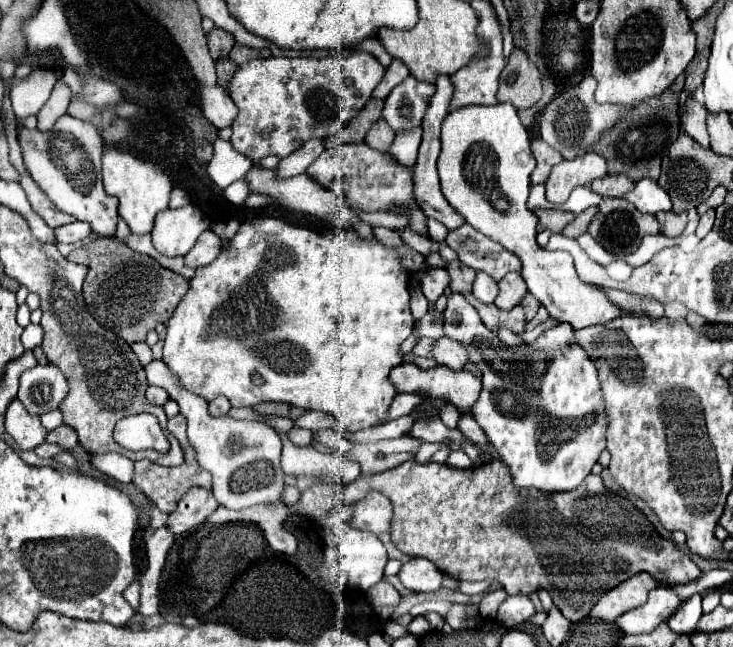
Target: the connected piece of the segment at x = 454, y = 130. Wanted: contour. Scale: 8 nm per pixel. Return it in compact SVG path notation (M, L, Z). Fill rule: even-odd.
M511 103L497 105L467 105L451 111L441 125L441 155L439 177L441 191L449 205L477 231L489 239L501 243L507 251L515 253L521 263L521 275L531 295L535 295L557 321L567 321L575 329L607 323L621 315L621 309L613 305L605 293L579 281L573 259L565 251L541 251L535 241L537 219L527 209L529 175L535 169L535 157L531 153L531 141L527 129L517 117L517 109ZM505 199L509 207L499 211L495 203Z

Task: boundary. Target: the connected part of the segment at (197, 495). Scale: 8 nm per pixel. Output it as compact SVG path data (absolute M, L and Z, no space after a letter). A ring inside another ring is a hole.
M193 487L181 497L179 507L169 515L167 525L171 527L171 531L175 535L181 535L183 531L189 531L189 529L197 527L199 523L207 521L207 517L217 507L219 507L219 503L215 501L211 491L201 489L201 487Z

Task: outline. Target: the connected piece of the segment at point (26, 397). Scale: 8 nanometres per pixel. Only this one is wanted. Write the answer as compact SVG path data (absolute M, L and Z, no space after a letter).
M35 365L31 371L21 375L17 399L25 405L29 415L43 415L57 409L67 395L67 381L59 367Z

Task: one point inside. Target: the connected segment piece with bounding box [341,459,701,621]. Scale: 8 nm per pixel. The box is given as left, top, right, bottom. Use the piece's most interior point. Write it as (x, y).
(474, 524)

